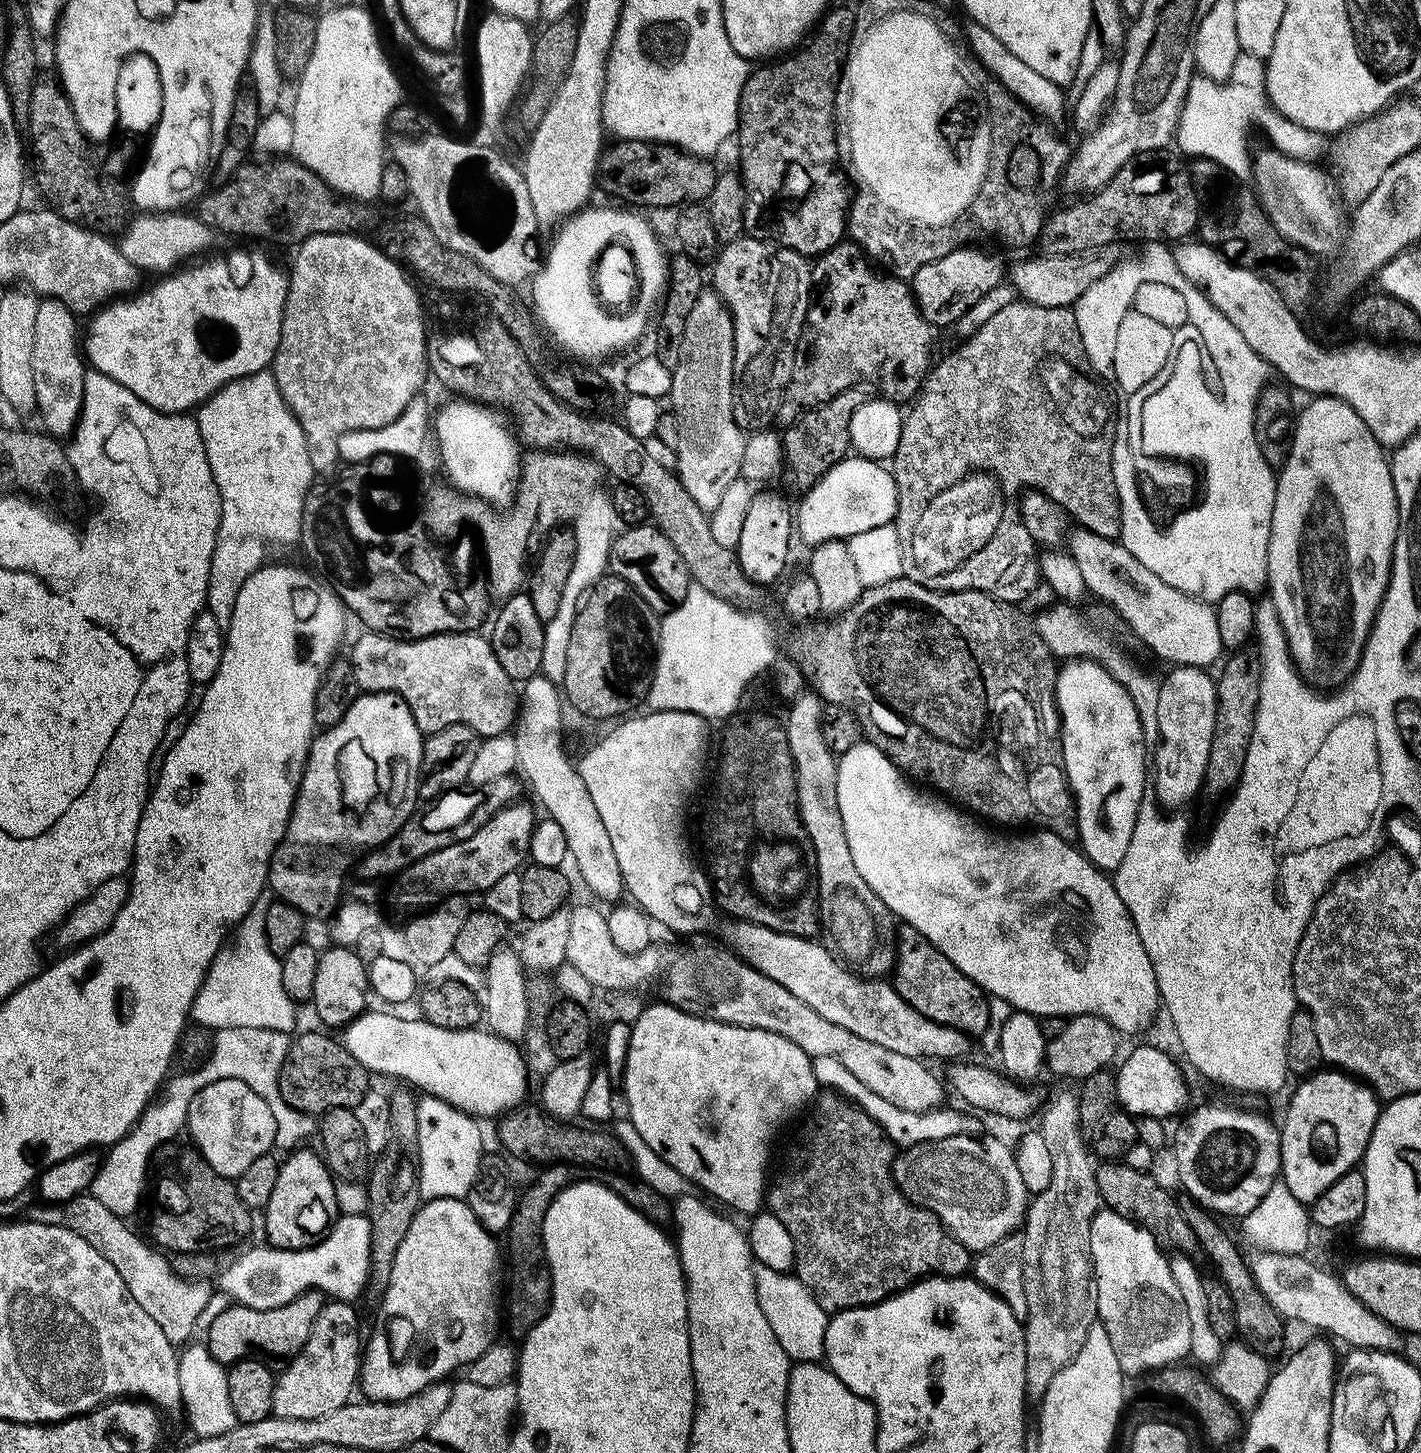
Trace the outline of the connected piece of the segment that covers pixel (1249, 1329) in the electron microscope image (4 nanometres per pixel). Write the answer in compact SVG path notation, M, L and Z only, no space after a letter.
M1195 1202L1185 1203L1182 1208L1184 1221L1194 1230L1196 1243L1199 1251L1208 1255L1208 1260L1217 1268L1218 1279L1226 1286L1230 1298L1234 1302L1234 1318L1236 1319L1236 1331L1252 1348L1259 1353L1263 1353L1268 1358L1274 1357L1276 1351L1284 1344L1285 1321L1276 1312L1259 1286L1256 1285L1255 1278L1249 1268L1249 1261L1246 1256L1240 1253L1235 1240L1231 1234L1226 1232L1217 1222L1217 1217L1208 1212Z

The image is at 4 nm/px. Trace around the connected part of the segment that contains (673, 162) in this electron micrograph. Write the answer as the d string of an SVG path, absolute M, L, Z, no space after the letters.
M617 139L612 143L616 144L609 143L597 160L595 183L604 187L610 195L617 196L620 199L617 201L645 209L676 210L707 201L714 190L718 168L711 164L711 159L686 152L674 144L658 144L650 140Z

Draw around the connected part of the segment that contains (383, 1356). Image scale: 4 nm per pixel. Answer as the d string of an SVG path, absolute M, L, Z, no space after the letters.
M447 1199L447 1200L429 1200L427 1202L421 1203L420 1209L416 1211L416 1217L414 1222L410 1222L410 1230L406 1230L406 1238L402 1238L402 1246L398 1246L398 1254L394 1254L394 1266L390 1270L390 1282L388 1283L388 1288L379 1297L380 1309L376 1312L376 1325L372 1328L372 1337L367 1337L366 1343L362 1348L362 1359L360 1361L360 1374L358 1377L358 1388L359 1391L364 1391L363 1395L369 1400L405 1400L410 1398L414 1394L418 1394L422 1390L426 1390L426 1386L431 1384L438 1384L449 1379L448 1375L451 1374L455 1368L463 1369L465 1366L472 1364L474 1358L478 1358L478 1354L482 1354L482 1350L486 1350L494 1342L494 1337L492 1336L496 1332L496 1244L493 1234L488 1232L480 1225L478 1218L471 1212L468 1208L467 1203L463 1199Z

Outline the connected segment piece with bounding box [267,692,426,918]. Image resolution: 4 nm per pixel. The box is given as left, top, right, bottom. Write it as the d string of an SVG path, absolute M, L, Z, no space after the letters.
M393 692L358 695L340 722L325 727L313 739L292 816L268 867L267 887L281 901L292 904L308 918L323 912L335 913L345 887L344 875L350 872L353 861L386 843L417 807L425 739L425 733L418 730L404 699Z

